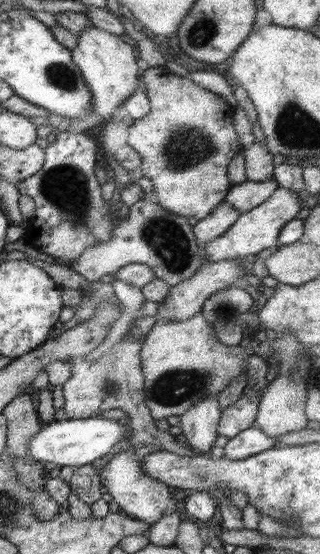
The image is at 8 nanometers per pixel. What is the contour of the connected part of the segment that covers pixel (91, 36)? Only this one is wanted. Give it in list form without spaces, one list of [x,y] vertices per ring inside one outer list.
[[[89,27],[77,35],[77,43],[70,50],[72,63],[91,93],[91,111],[108,122],[113,111],[135,91],[139,84],[139,71],[131,47],[117,35],[101,28]]]

